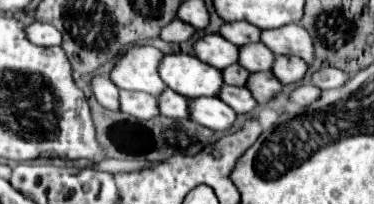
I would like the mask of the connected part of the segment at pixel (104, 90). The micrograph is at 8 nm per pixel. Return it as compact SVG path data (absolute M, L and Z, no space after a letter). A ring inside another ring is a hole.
M93 77L91 89L103 107L111 111L119 111L119 89L113 85L109 77Z

